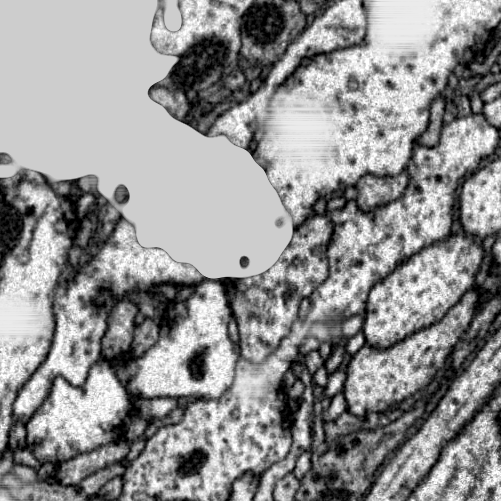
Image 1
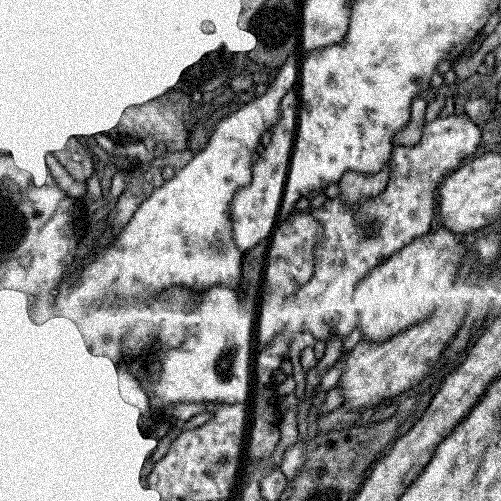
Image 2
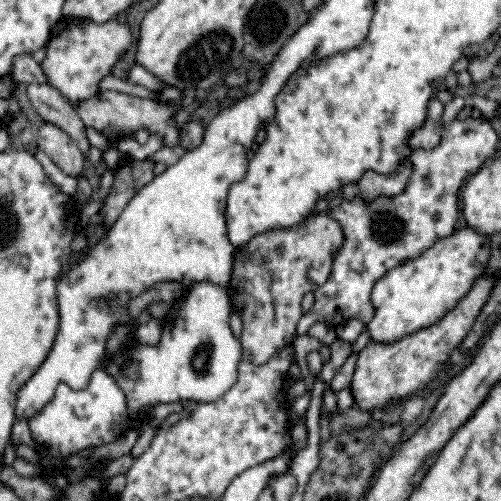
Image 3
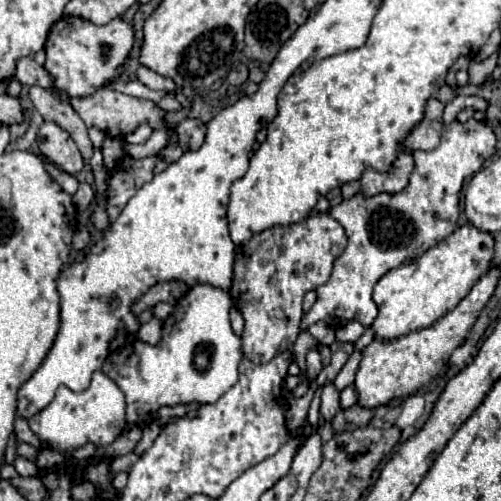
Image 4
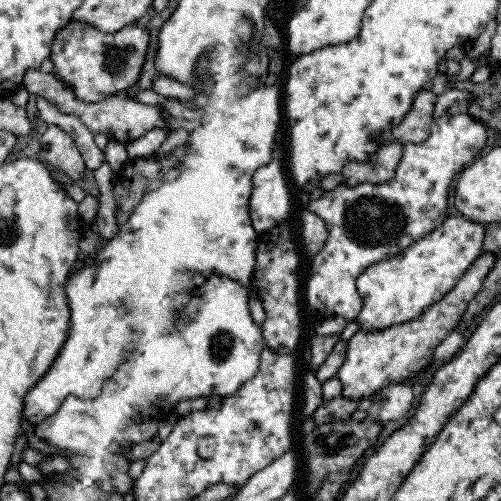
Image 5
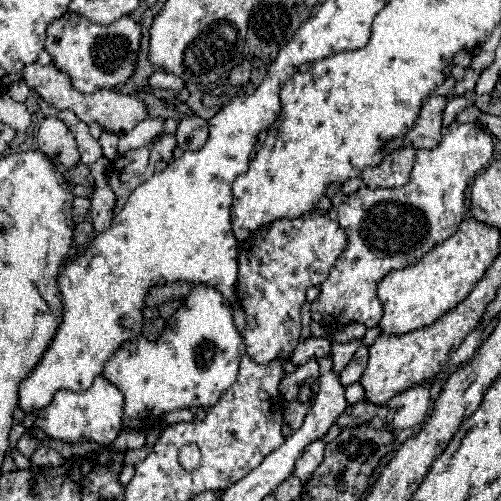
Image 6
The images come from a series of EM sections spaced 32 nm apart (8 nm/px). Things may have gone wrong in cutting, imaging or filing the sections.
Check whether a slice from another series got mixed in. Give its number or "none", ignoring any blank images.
none

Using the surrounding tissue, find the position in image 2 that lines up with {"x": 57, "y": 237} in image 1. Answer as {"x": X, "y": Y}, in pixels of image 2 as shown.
{"x": 63, "y": 240}

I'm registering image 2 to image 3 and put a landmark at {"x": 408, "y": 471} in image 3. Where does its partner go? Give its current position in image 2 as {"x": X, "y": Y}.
{"x": 402, "y": 468}

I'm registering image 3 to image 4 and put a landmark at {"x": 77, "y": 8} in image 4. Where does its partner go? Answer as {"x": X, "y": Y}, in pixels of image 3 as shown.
{"x": 77, "y": 8}

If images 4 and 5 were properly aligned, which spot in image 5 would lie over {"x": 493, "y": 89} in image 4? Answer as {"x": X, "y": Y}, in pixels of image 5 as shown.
{"x": 487, "y": 81}

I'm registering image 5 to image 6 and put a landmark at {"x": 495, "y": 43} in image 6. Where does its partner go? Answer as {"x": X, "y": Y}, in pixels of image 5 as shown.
{"x": 490, "y": 35}

